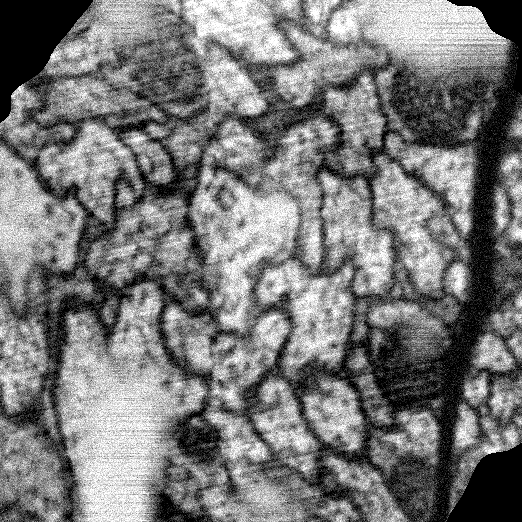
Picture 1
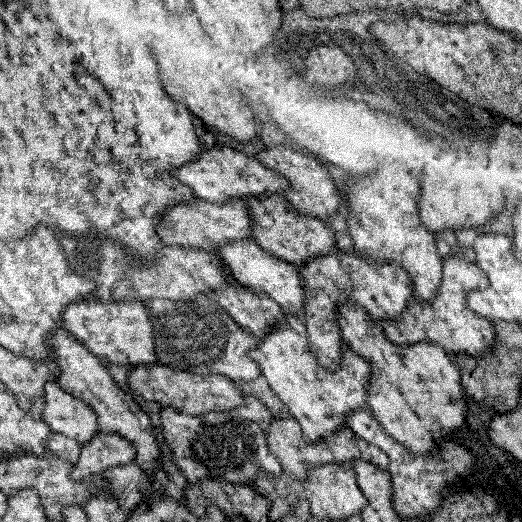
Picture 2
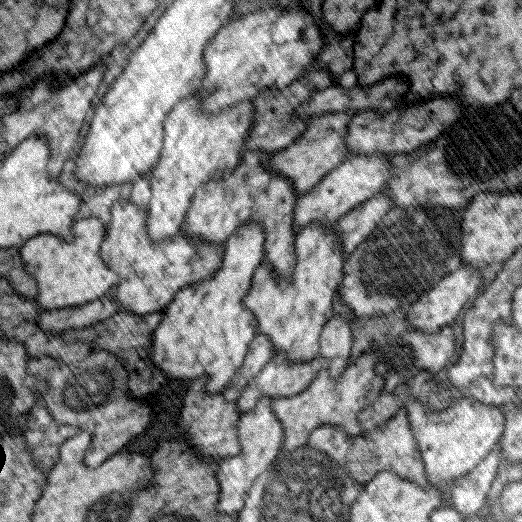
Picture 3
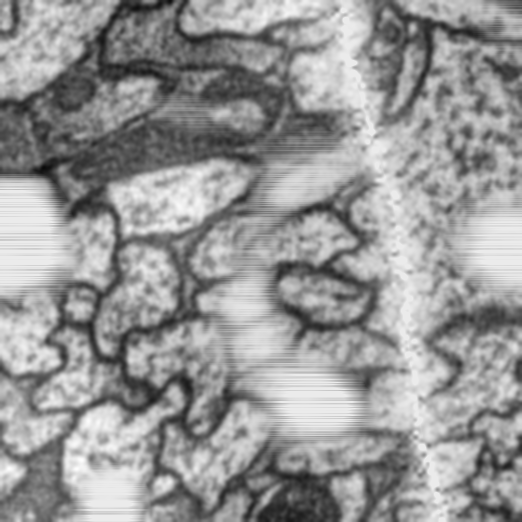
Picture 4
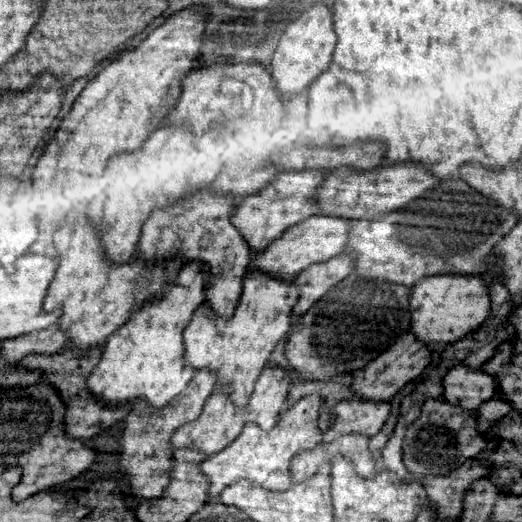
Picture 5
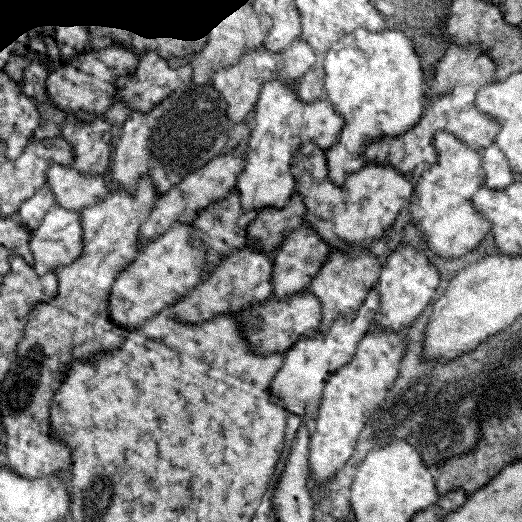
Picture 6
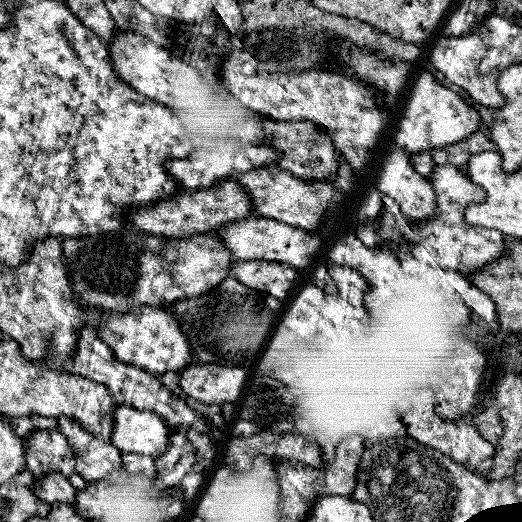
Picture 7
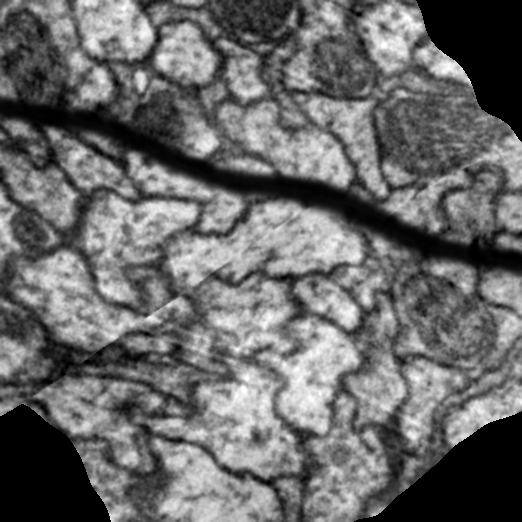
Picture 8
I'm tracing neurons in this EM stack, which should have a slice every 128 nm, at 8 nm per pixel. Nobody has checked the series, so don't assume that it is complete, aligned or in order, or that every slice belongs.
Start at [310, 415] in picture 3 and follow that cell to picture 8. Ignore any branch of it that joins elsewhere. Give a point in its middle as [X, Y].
[310, 154]

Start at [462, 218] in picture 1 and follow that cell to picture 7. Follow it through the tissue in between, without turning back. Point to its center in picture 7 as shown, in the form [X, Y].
[300, 486]

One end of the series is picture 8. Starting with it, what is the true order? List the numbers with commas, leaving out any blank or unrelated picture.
8, 1, 5, 3, 7, 2, 4, 6

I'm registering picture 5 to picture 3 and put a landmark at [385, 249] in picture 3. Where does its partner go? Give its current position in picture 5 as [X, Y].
[319, 325]

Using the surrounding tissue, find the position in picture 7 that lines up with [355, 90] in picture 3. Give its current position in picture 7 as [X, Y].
[185, 149]

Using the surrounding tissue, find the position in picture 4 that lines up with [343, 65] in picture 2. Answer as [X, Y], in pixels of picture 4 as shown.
[232, 109]

